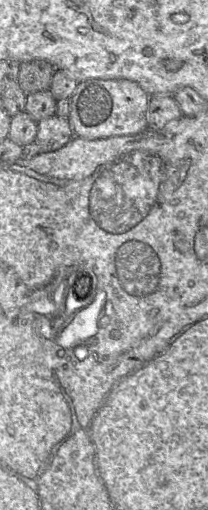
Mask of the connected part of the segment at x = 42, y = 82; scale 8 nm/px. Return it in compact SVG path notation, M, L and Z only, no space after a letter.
M32 60L20 64L18 83L25 94L50 89L56 68L45 60Z

